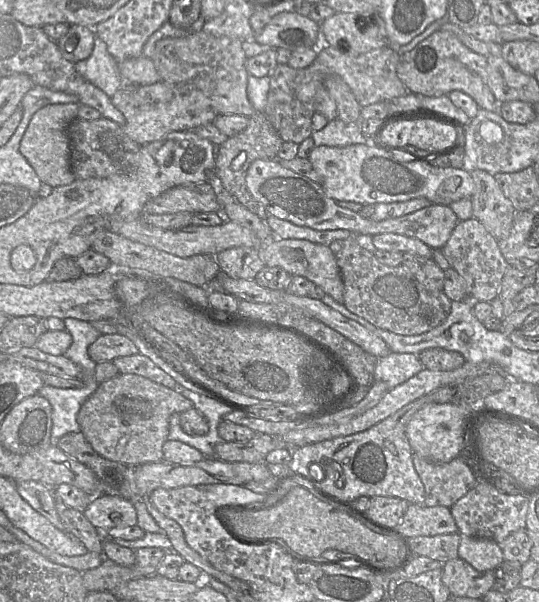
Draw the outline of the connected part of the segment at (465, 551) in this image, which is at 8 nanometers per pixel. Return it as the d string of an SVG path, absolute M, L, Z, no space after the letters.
M461 535L458 557L478 571L495 570L504 562L503 551L491 539Z

